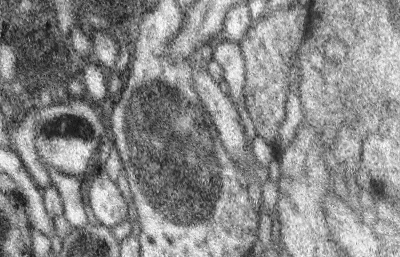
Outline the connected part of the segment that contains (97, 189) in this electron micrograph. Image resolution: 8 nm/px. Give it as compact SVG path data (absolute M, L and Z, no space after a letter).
M101 171L90 179L92 181L87 181L88 192L86 193L88 209L101 225L112 229L127 219L126 201L114 181L111 181L104 172Z

